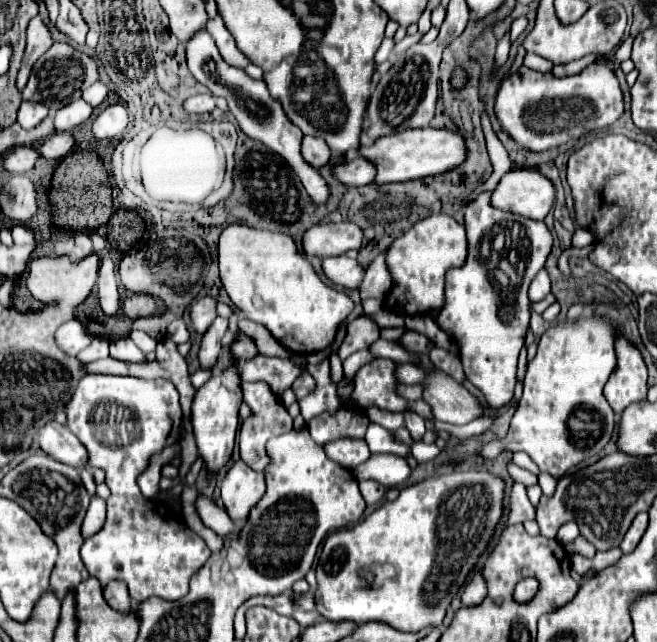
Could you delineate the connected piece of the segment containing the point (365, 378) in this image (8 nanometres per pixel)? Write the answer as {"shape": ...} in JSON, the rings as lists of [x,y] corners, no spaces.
{"shape":[[[374,358],[370,364],[362,366],[354,376],[354,392],[352,392],[352,408],[364,410],[368,404],[376,404],[382,410],[402,412],[406,408],[414,410],[424,418],[432,418],[430,406],[422,400],[410,402],[396,393],[398,382],[392,376],[394,362],[384,358]]]}

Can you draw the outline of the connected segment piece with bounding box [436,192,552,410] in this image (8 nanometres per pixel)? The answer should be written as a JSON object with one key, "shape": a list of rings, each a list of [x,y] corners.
{"shape":[[[490,192],[480,194],[476,202],[466,208],[464,226],[468,236],[468,256],[464,266],[450,268],[446,274],[446,302],[438,312],[436,324],[458,346],[466,378],[482,392],[484,404],[492,410],[504,408],[514,398],[516,386],[516,362],[524,346],[524,336],[530,320],[528,286],[534,276],[544,268],[544,262],[552,248],[552,236],[544,222],[522,218],[512,212],[502,212],[488,204]]]}

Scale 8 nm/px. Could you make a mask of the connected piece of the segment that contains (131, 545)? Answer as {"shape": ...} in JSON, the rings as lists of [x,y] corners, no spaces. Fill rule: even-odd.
{"shape":[[[88,374],[84,376],[70,402],[64,408],[68,418],[68,428],[72,434],[80,438],[80,442],[88,450],[88,466],[102,468],[106,472],[106,484],[110,488],[108,502],[108,518],[104,528],[88,538],[82,546],[82,560],[90,572],[96,576],[102,586],[108,580],[124,580],[128,584],[130,596],[134,602],[144,602],[150,596],[158,596],[164,600],[178,600],[188,594],[190,576],[196,574],[204,562],[210,558],[210,548],[204,538],[192,532],[182,518],[178,518],[173,509],[166,504],[156,506],[148,498],[144,498],[136,486],[136,476],[148,466],[152,454],[160,452],[164,444],[174,444],[180,438],[180,422],[182,410],[178,402],[178,390],[168,380],[140,380],[130,376],[104,376],[104,374]]]}

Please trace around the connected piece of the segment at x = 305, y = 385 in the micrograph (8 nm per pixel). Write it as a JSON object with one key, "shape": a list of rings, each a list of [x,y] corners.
{"shape":[[[304,372],[300,378],[296,378],[296,382],[294,382],[294,386],[292,386],[292,390],[296,392],[297,400],[314,392],[314,388],[316,388],[316,382],[308,372]]]}

